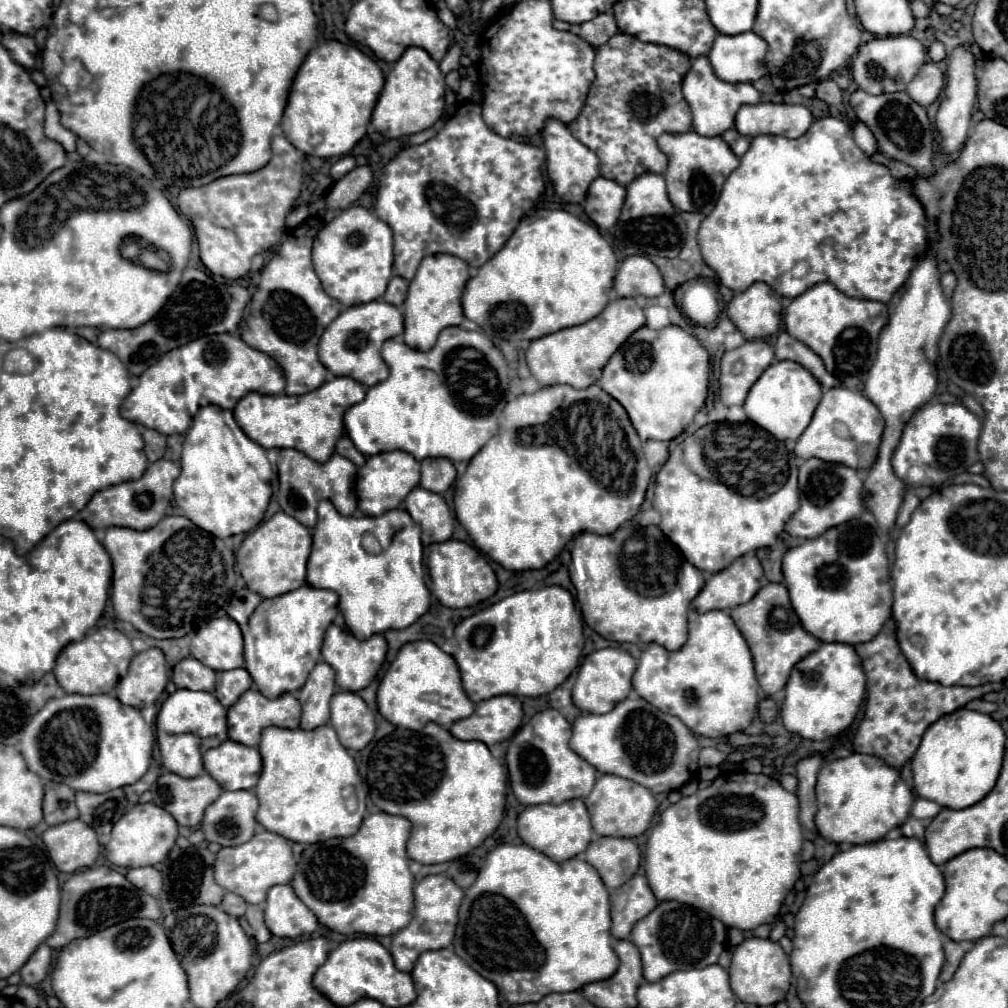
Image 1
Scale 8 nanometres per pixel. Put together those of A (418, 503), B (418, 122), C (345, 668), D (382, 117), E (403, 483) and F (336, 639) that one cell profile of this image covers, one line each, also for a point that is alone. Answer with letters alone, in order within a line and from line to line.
A
B D
C F
E

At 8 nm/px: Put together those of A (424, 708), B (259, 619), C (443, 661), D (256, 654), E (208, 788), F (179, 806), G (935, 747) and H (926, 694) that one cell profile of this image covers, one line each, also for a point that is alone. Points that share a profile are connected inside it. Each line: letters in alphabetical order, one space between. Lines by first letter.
A C
B D
E F
G
H

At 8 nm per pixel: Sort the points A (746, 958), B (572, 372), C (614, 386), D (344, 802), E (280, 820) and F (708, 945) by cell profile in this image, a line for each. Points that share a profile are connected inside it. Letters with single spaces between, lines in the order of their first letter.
A
B
C
D E
F

